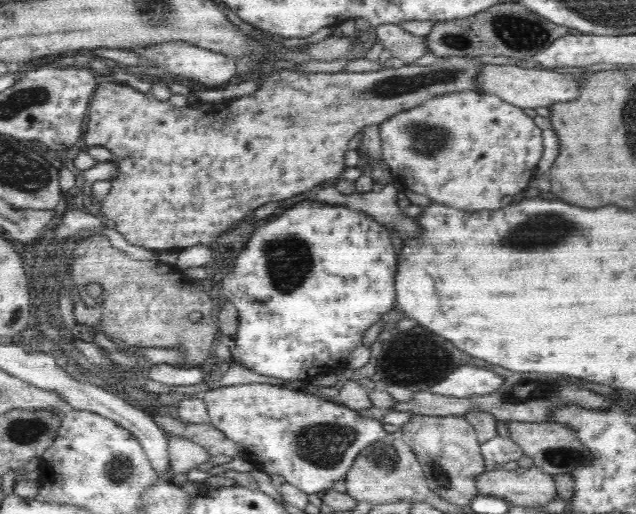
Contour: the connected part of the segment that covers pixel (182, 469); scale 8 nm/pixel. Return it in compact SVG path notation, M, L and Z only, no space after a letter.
M170 437L168 439L168 450L169 450L169 458L170 458L170 469L168 469L168 477L164 479L164 481L168 481L168 479L173 479L174 476L179 473L187 474L191 469L196 468L197 465L203 464L207 462L211 457L210 453L207 453L207 450L196 443L193 443L191 440L180 438L180 437Z

